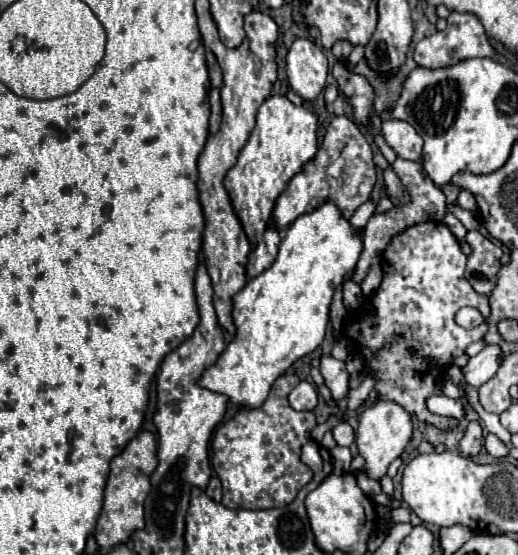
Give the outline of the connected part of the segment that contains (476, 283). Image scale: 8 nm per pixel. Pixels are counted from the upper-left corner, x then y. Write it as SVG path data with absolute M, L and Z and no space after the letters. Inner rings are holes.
M468 232L466 242L472 248L466 264L466 278L476 292L488 296L496 286L502 248L482 232Z

